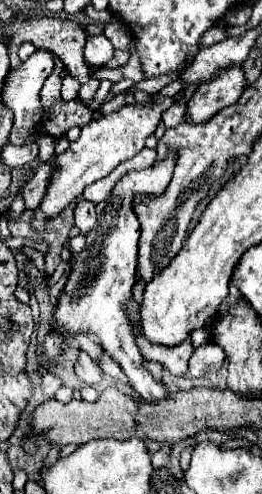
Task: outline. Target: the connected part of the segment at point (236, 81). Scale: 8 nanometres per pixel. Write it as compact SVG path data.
M234 65L234 69L226 69L218 81L208 81L200 85L186 107L186 119L190 123L206 123L214 115L218 115L224 107L234 105L244 91L244 73Z

